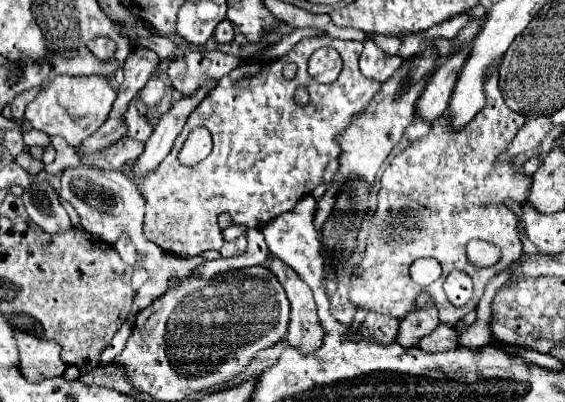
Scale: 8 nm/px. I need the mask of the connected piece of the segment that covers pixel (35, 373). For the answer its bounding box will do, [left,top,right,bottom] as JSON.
[17,333,65,381]

